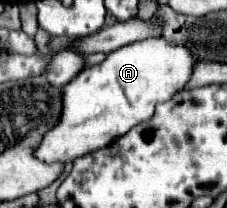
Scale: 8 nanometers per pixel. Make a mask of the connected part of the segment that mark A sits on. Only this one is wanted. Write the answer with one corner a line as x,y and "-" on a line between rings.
158,37
142,43
130,43
112,51
104,63
86,67
78,79
70,81
62,89
62,119
44,135
40,149
36,151
38,159
44,163
70,163
76,157
110,145
138,123
152,119
158,103
170,101
186,87
196,61
198,59
186,47
170,45
164,37

